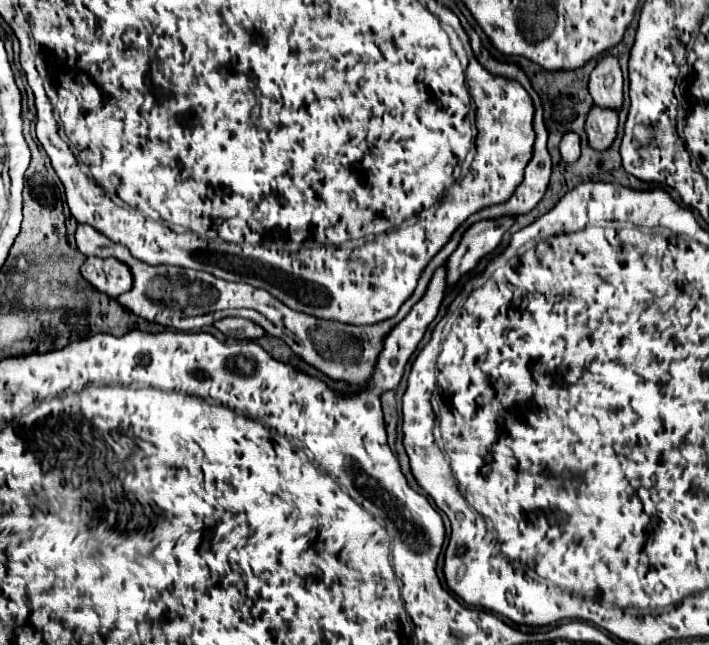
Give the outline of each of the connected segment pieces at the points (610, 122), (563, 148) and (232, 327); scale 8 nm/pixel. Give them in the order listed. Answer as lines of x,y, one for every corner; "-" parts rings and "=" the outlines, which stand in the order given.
594,105
586,119
586,135
592,149
604,151
612,145
618,127
618,111
=
568,131
564,137
562,137
562,143
560,143
560,155
566,163
574,163
578,157
580,157
580,135
574,133
574,131
=
228,317
216,323
216,329
220,329
228,337
238,337
238,339
260,339
266,335
266,331
256,325
250,319
240,319
240,317

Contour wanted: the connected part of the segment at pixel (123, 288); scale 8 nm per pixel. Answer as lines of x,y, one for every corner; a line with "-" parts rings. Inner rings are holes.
88,257
80,271
84,279
88,279
98,291
108,293
110,297
118,297
130,291
134,283
130,267
118,259

